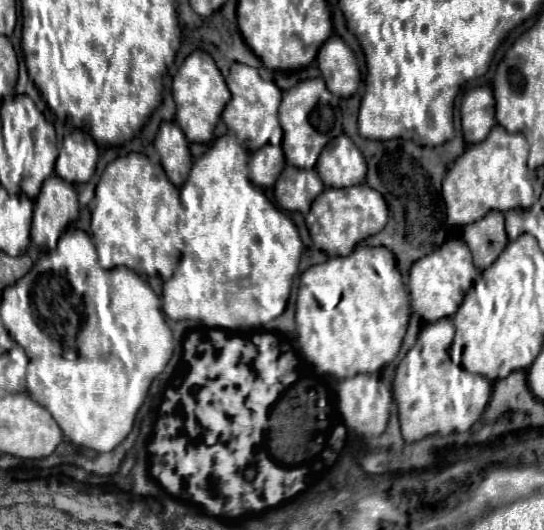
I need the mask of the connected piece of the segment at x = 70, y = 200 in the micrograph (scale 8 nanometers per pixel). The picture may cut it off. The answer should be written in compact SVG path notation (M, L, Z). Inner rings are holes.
M52 175L44 181L34 205L34 221L30 239L42 251L52 251L56 241L80 215L78 193L74 185Z

